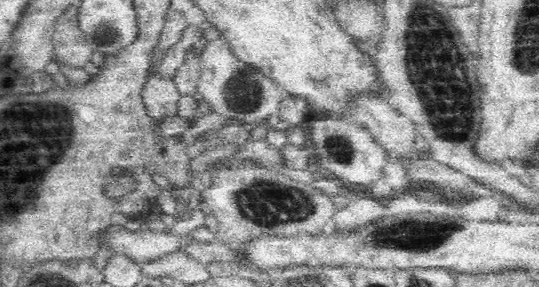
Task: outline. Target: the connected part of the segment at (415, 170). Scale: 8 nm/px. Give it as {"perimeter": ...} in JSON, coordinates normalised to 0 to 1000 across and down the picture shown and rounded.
{"perimeter":[[[774,530],[774,537],[763,537],[759,551],[744,547],[740,564],[751,578],[755,606],[763,606],[770,620],[781,620],[781,627],[792,627],[792,634],[803,634],[811,655],[818,655],[829,676],[844,676],[844,669],[852,683],[904,683],[904,676],[915,676],[907,655],[889,648],[878,620],[866,620],[863,606],[848,599],[844,585],[803,557],[796,537],[777,544],[777,530]]]}

